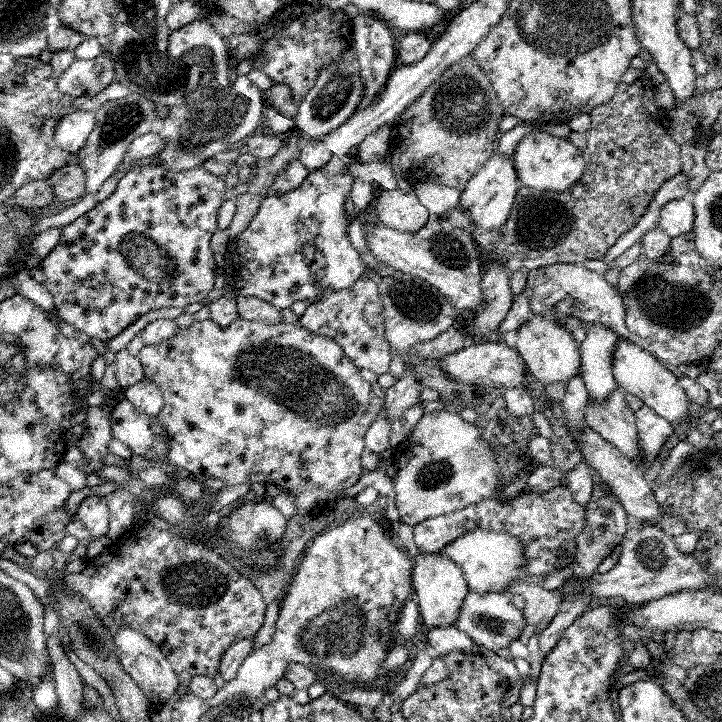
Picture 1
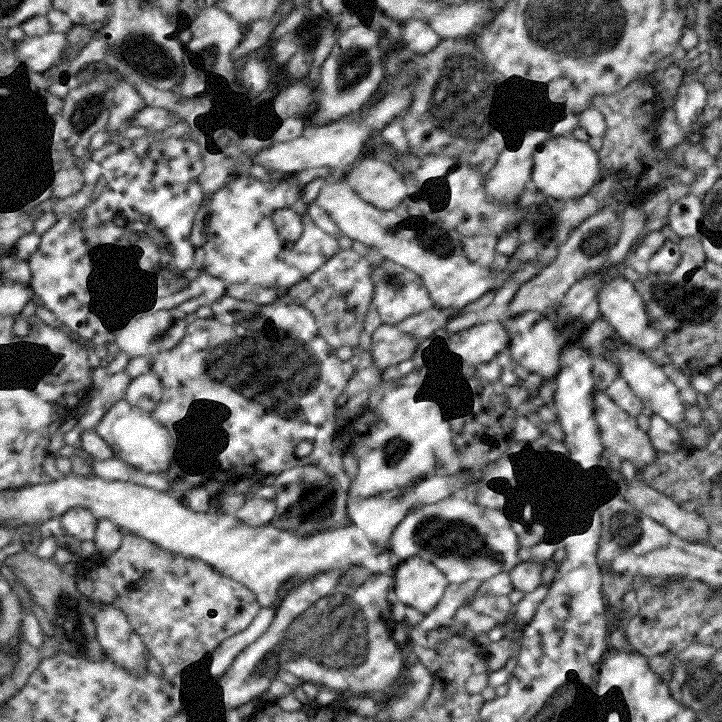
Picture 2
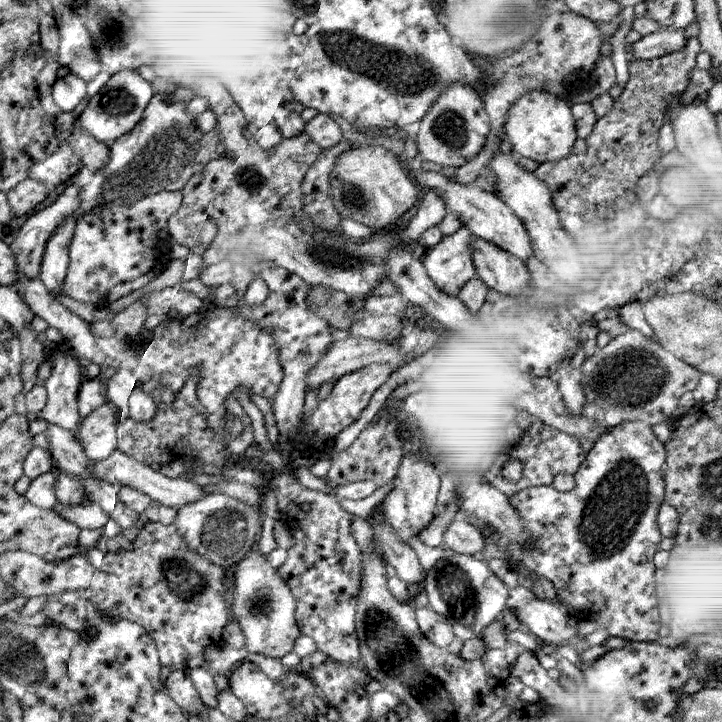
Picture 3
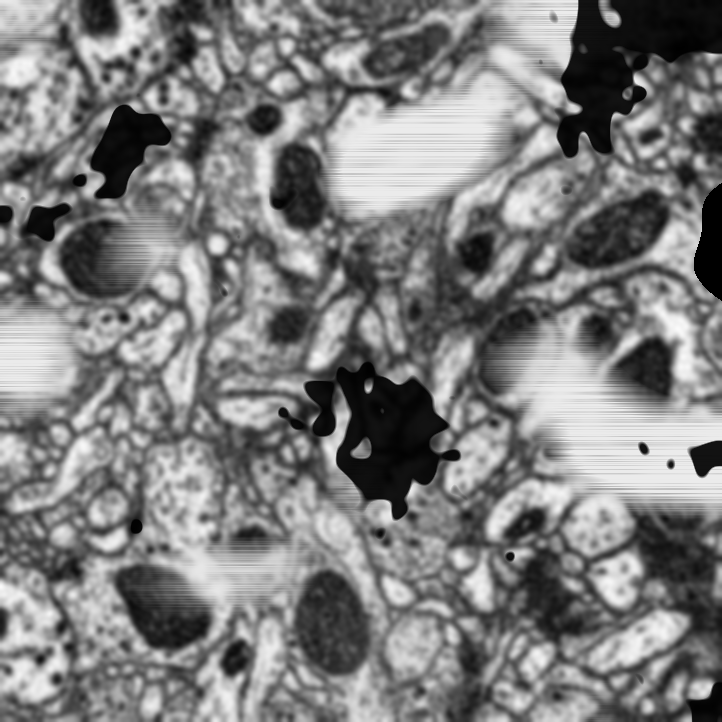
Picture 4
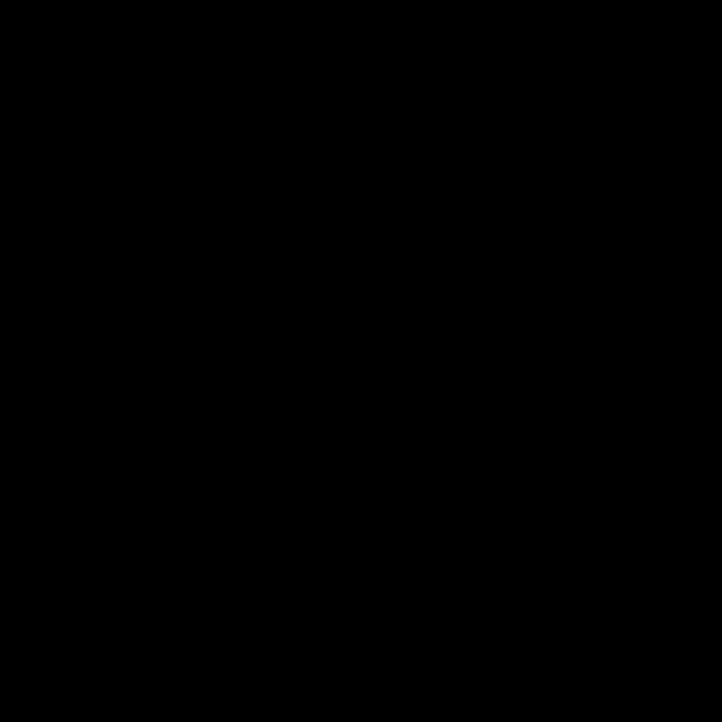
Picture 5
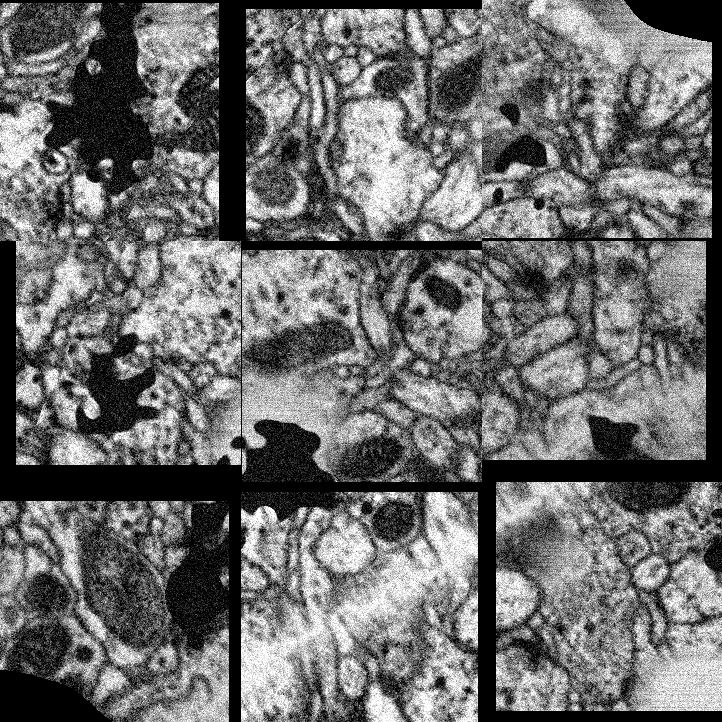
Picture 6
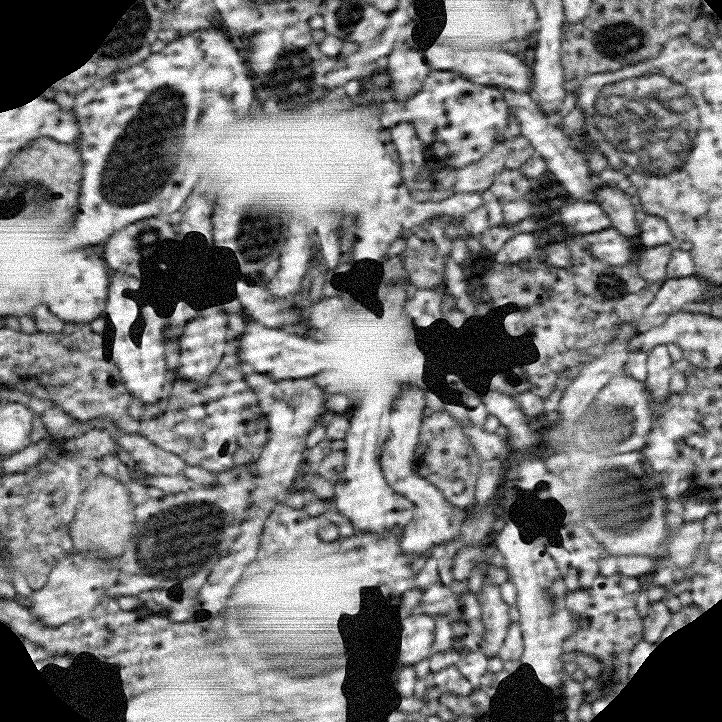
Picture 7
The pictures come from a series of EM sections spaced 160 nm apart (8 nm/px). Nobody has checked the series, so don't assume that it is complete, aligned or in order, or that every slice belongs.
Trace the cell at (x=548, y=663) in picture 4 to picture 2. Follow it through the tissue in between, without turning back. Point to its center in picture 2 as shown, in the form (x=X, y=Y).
(x=685, y=220)

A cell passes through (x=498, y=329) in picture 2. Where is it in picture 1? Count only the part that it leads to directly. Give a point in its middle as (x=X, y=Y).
(x=494, y=365)

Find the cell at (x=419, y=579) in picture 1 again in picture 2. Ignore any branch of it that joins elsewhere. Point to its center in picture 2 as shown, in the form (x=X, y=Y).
(x=419, y=584)

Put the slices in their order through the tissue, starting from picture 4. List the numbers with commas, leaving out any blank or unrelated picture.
4, 7, 3, 6, 1, 2

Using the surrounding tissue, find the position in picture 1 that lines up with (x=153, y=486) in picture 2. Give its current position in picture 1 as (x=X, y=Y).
(x=162, y=485)

